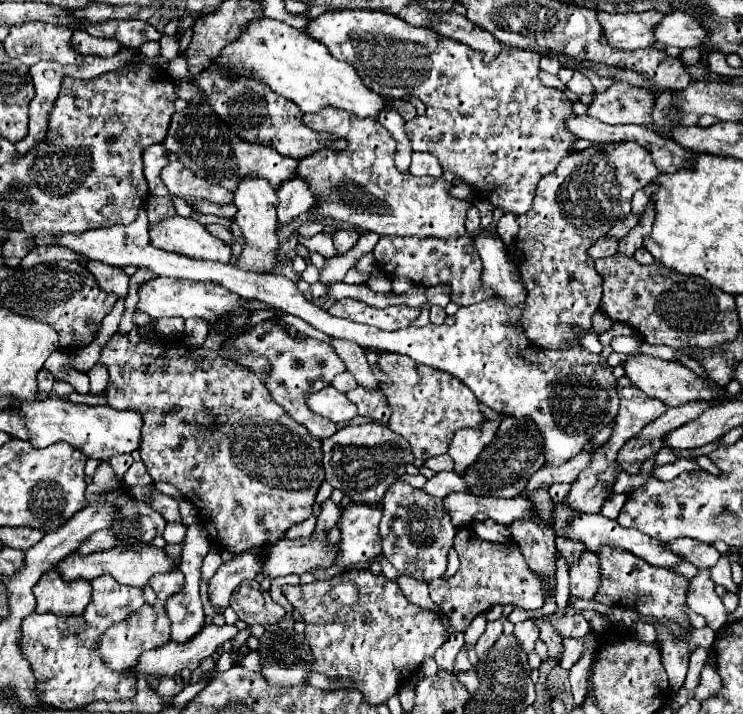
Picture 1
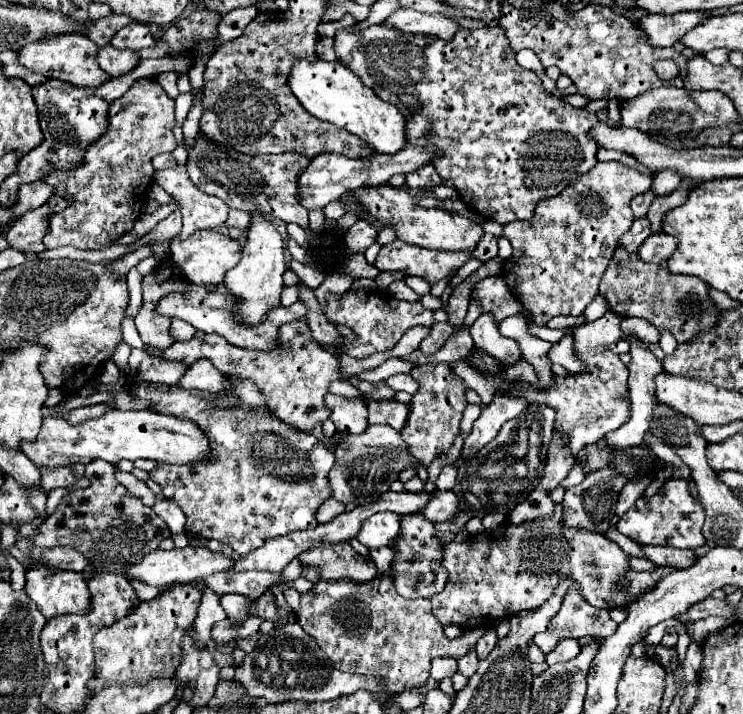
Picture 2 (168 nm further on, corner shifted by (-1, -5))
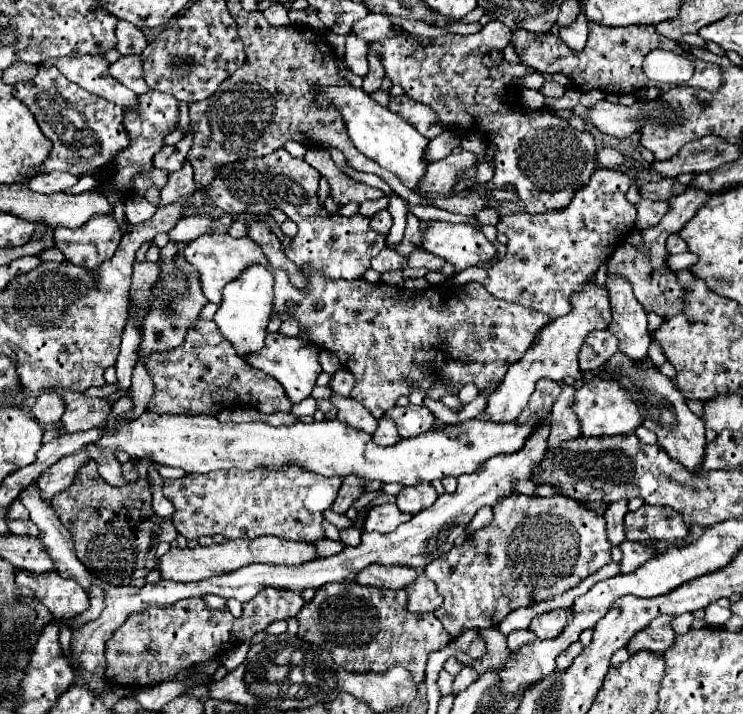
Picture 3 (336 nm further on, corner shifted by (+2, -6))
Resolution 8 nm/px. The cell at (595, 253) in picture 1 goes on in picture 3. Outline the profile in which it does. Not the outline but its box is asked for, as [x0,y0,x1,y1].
[626,185,670,229]

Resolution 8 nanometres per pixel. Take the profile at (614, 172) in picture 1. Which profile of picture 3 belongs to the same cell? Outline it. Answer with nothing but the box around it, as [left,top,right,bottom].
[448,169,636,319]

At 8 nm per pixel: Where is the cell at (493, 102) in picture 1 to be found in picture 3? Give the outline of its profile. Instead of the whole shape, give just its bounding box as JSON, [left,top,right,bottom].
[370,21,596,215]

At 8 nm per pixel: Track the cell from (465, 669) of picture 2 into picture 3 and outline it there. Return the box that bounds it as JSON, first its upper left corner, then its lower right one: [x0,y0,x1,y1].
[452,667,478,697]

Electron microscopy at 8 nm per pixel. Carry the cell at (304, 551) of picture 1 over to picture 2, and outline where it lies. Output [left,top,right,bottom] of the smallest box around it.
[297,542,379,582]

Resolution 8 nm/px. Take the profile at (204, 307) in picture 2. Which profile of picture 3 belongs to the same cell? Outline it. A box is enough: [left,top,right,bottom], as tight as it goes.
[246,333,322,403]

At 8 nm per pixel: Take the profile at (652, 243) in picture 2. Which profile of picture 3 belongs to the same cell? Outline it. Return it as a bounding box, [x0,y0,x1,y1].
[666,233,688,253]

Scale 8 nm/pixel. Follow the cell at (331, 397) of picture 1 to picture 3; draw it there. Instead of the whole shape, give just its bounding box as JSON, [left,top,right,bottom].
[332,395,378,433]

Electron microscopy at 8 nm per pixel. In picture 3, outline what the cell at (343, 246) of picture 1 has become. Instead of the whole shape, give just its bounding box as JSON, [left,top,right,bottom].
[370,209,392,235]

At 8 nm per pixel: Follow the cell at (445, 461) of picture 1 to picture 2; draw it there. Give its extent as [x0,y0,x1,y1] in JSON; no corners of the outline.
[437,464,457,490]

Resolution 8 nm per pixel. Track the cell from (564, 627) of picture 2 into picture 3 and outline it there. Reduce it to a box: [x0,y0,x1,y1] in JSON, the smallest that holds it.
[530,609,570,639]

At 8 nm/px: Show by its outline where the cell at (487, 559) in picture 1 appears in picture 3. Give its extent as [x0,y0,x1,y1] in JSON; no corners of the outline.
[424,493,610,637]

